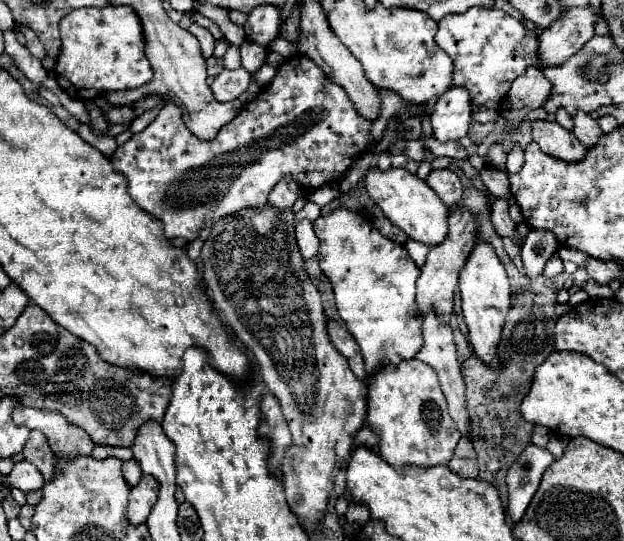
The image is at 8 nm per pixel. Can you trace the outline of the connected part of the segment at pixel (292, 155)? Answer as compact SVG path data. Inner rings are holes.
M293 55L283 61L275 79L265 85L253 101L245 103L241 113L231 123L227 123L227 127L223 127L217 139L195 139L195 135L187 131L179 107L169 101L145 131L133 135L125 145L117 147L111 163L115 171L127 177L129 193L135 203L163 221L167 239L183 237L193 241L199 237L203 227L211 227L225 215L245 207L263 207L275 183L285 175L299 179L299 185L305 189L321 187L343 177L367 149L367 145L371 145L371 127L373 123L359 119L359 113L341 85L333 83L307 55Z

